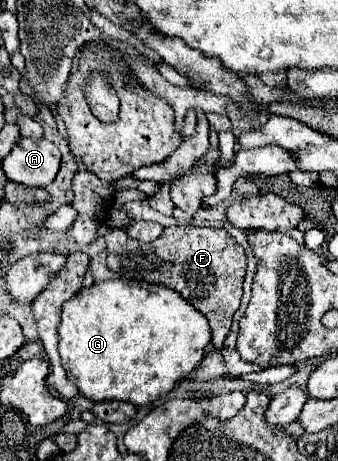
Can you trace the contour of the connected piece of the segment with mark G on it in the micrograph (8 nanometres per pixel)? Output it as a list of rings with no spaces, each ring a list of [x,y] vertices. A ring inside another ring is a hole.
[[[123,277],[107,279],[77,291],[71,301],[63,303],[59,323],[59,353],[67,371],[67,379],[79,387],[91,401],[129,401],[133,405],[149,405],[159,395],[171,391],[191,371],[195,371],[211,343],[211,329],[207,319],[195,311],[177,291],[151,285],[143,281],[129,281]]]

